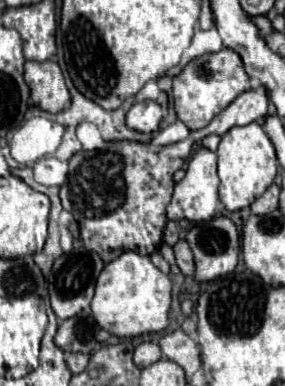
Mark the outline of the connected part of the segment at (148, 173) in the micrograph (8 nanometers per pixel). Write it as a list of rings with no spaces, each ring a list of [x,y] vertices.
[[[265,87],[249,89],[249,91],[241,93],[227,109],[223,109],[223,113],[219,113],[205,129],[191,131],[191,135],[187,139],[177,141],[173,145],[159,147],[153,143],[139,143],[139,141],[107,141],[105,149],[75,153],[69,159],[69,177],[61,185],[59,197],[61,197],[63,209],[69,211],[75,217],[75,221],[79,223],[79,231],[81,231],[85,249],[99,253],[103,263],[111,263],[115,257],[119,257],[125,251],[135,251],[135,253],[143,253],[143,255],[155,253],[163,243],[163,229],[167,225],[165,209],[171,201],[173,187],[175,187],[173,173],[179,171],[185,165],[185,161],[191,157],[193,145],[207,135],[223,135],[235,125],[249,125],[249,123],[265,117],[267,105],[269,105],[269,97],[265,93]]]

